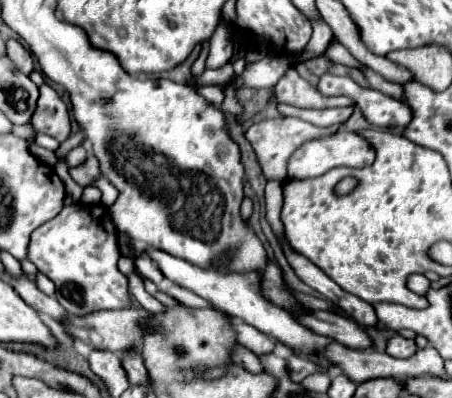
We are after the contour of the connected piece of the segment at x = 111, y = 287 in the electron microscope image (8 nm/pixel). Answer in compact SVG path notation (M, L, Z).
M101 204L65 206L53 220L31 234L27 258L55 282L55 298L71 316L131 306L127 276L117 268L117 260L121 258L117 228Z

